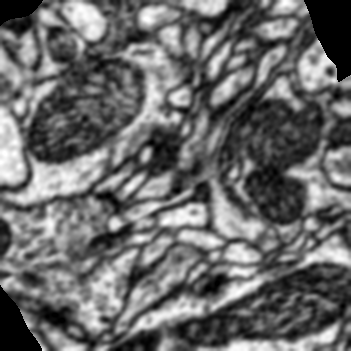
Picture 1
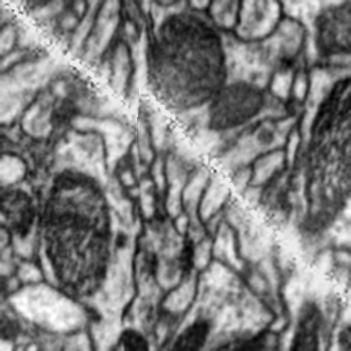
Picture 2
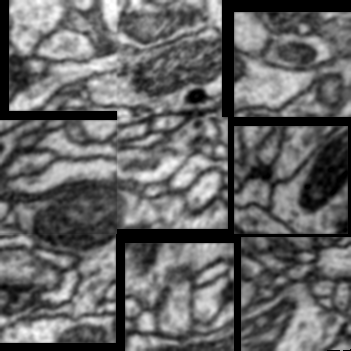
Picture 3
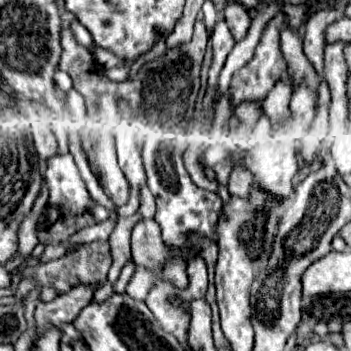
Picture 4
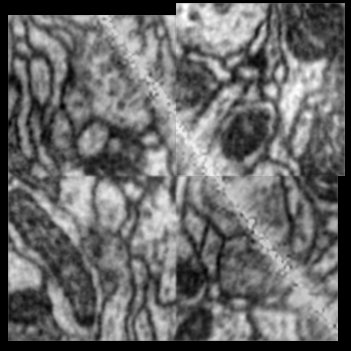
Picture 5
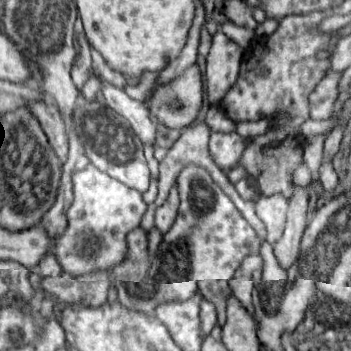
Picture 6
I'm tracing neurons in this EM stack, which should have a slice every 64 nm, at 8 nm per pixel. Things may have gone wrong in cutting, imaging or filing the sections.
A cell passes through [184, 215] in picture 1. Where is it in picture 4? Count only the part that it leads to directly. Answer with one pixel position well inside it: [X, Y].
[95, 142]

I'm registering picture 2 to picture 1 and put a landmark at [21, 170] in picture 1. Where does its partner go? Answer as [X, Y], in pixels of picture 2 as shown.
[88, 311]

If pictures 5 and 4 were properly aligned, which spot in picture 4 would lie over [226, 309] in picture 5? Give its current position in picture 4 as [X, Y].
[104, 308]

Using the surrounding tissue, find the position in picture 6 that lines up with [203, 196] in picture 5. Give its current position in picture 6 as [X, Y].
[160, 195]

